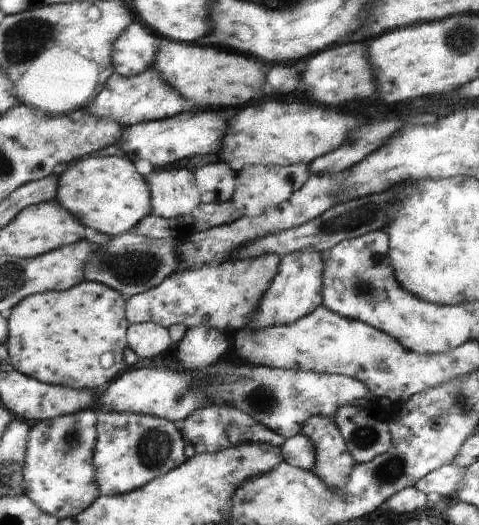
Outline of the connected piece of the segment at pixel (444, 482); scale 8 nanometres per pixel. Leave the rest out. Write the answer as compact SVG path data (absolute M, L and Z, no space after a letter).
M453 463L444 465L424 476L423 479L414 484L414 487L428 497L451 498L457 492L457 484L459 484L462 472L463 469Z

